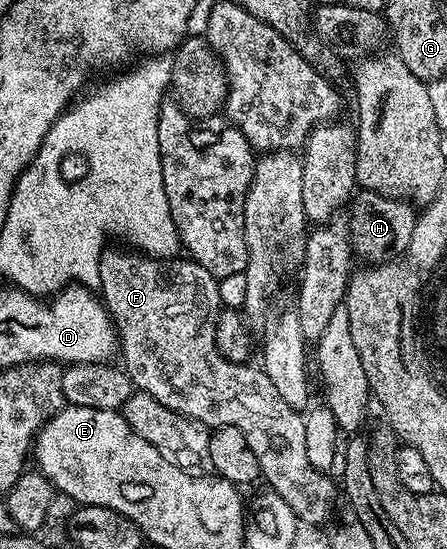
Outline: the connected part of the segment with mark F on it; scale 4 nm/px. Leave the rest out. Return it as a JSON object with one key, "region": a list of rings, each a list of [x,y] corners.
{"region":[[[122,248],[123,250],[111,249],[104,249],[103,255],[99,257],[99,284],[97,290],[101,295],[103,305],[106,306],[108,314],[111,315],[111,320],[115,324],[117,346],[121,351],[121,358],[123,354],[121,366],[130,378],[132,387],[136,391],[153,396],[153,400],[165,404],[165,408],[169,408],[178,414],[184,414],[186,418],[192,418],[192,420],[201,423],[205,427],[232,426],[237,428],[237,432],[241,432],[241,436],[245,436],[249,448],[253,448],[253,456],[257,456],[262,481],[264,483],[267,481],[266,485],[274,490],[277,496],[281,496],[281,500],[285,500],[285,504],[289,504],[289,508],[293,508],[293,512],[300,523],[307,525],[308,522],[309,525],[315,526],[318,522],[325,521],[331,514],[331,501],[334,500],[335,494],[337,498],[337,486],[336,483],[334,486],[330,482],[330,477],[326,473],[315,470],[309,462],[305,446],[304,415],[281,400],[280,393],[276,391],[272,381],[269,380],[258,365],[254,364],[254,366],[251,366],[252,364],[244,364],[242,362],[230,362],[225,360],[225,356],[221,356],[221,352],[217,352],[215,347],[215,329],[217,328],[217,316],[221,309],[219,299],[220,279],[215,278],[207,269],[201,268],[201,264],[192,262],[190,257],[187,256],[176,256],[170,260],[164,260],[161,258],[149,258],[142,252],[132,252],[127,248]]]}

